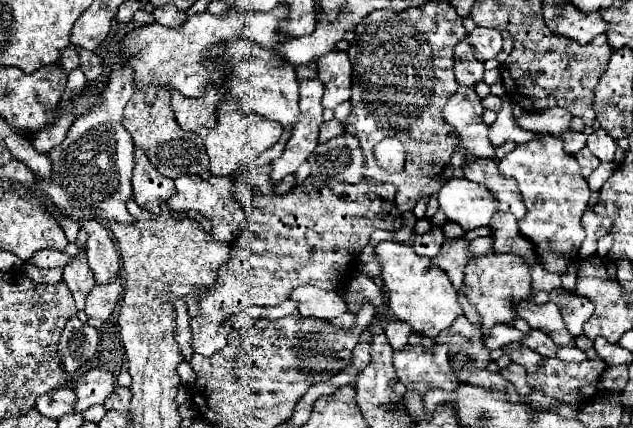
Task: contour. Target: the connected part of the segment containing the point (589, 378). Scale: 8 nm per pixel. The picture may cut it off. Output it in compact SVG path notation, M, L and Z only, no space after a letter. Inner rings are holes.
M509 343L505 353L509 355L509 359L513 363L521 363L527 371L527 383L529 387L561 401L561 403L567 403L571 407L577 407L579 405L579 387L585 387L585 385L593 385L597 387L597 381L601 377L601 373L607 369L607 363L603 359L585 359L581 363L565 363L565 361L559 361L555 357L539 357L535 355L533 351L529 351L527 347L521 347L521 345L515 345L515 343ZM565 367L565 369L563 369Z

